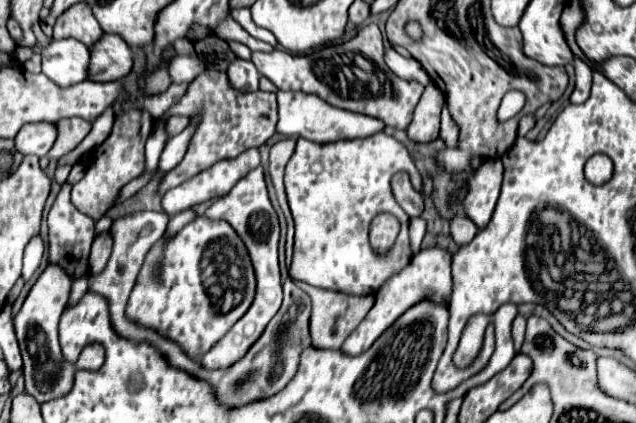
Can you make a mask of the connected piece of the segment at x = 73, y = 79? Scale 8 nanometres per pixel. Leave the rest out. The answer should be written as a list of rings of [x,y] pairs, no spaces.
[[[73,38],[53,40],[41,52],[43,74],[59,86],[71,86],[87,80],[89,74],[89,48]]]

